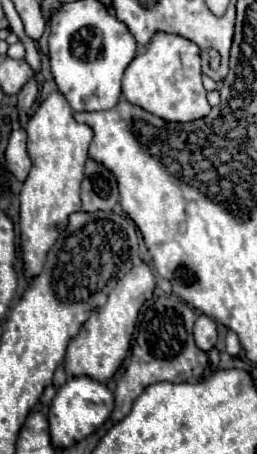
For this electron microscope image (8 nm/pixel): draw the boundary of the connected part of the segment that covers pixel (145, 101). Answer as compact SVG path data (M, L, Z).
M157 33L145 53L141 51L125 69L123 97L165 121L195 121L205 117L211 107L201 85L201 59L199 47L189 39L171 33Z

